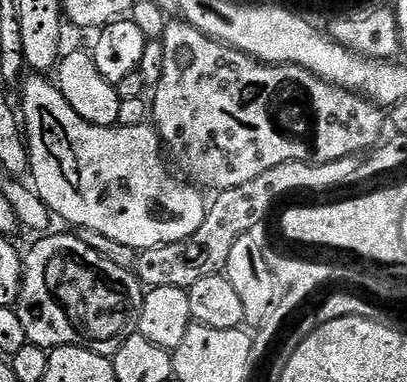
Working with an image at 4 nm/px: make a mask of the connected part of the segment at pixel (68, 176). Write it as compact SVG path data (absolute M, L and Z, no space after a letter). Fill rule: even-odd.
M29 77L24 79L25 87L24 82L20 87L21 106L19 102L23 133L29 148L29 174L33 178L35 192L60 221L62 218L70 222L73 228L91 228L138 252L163 244L175 244L175 240L187 240L187 236L191 236L191 232L203 224L207 209L206 195L192 185L184 186L179 179L169 175L161 159L163 143L152 125L96 126L83 120L83 116L79 116L79 112L67 104L61 89L50 79L48 82L45 79L48 77Z

